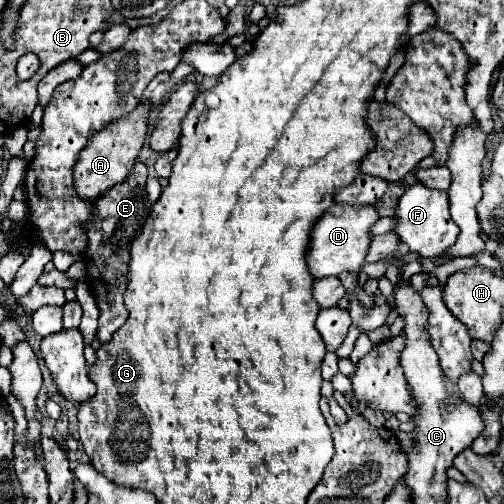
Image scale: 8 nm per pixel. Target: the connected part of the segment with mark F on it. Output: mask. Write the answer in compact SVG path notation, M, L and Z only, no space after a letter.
M415 184L407 188L407 192L399 198L395 210L395 228L393 232L399 236L403 244L407 244L409 252L417 252L421 258L441 256L449 246L455 244L459 228L453 224L449 216L449 196L447 192L433 192L423 184Z

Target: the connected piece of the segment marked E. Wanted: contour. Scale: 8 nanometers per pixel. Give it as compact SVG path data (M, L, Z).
M125 180L113 188L109 188L91 212L87 222L87 246L83 250L85 264L85 282L95 298L99 308L99 342L107 344L113 332L127 320L127 308L115 306L119 302L119 292L127 288L127 266L129 266L129 250L133 242L133 232L141 232L145 220L149 218L151 204L143 186L137 186L133 180Z

